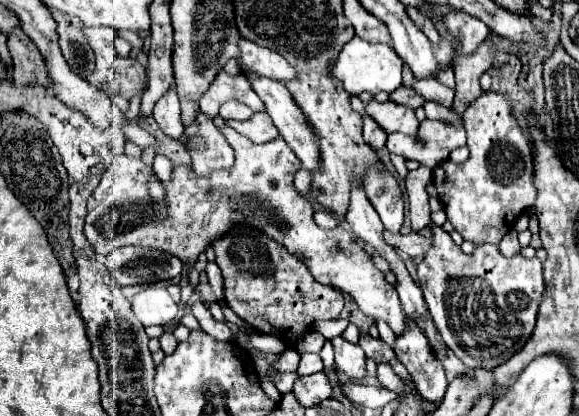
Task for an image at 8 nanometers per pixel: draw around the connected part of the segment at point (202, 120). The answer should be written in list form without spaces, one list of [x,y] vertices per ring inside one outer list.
[[[199,110],[193,124],[197,124],[195,136],[199,136],[205,144],[205,150],[191,150],[191,162],[197,174],[209,174],[213,170],[227,170],[233,166],[233,148],[227,144],[225,136],[215,128],[207,116]]]

